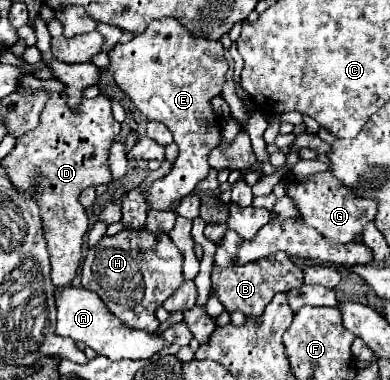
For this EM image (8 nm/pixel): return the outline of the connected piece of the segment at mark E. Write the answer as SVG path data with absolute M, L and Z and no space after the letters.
M154 19L140 37L134 37L130 43L124 43L124 45L118 43L110 51L110 67L108 69L112 71L116 85L136 103L136 107L148 119L164 123L170 129L170 133L174 135L174 143L178 145L180 153L178 153L170 173L162 179L156 179L144 191L144 201L148 203L150 209L170 211L174 207L174 203L178 203L182 197L192 193L194 187L210 173L212 167L208 165L208 153L220 145L222 125L220 125L220 121L216 121L218 117L212 107L212 99L222 93L222 87L226 83L228 61L224 59L224 47L220 41L208 41L208 39L194 37L176 19L174 21Z

